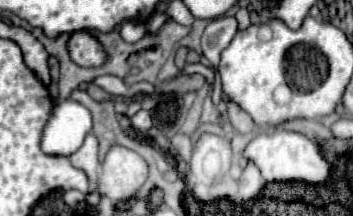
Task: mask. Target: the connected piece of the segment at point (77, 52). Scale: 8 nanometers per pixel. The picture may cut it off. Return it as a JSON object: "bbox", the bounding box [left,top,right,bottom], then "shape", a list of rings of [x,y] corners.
{"bbox":[70,31,104,67],"shape":[[[78,31],[78,33],[72,35],[70,55],[72,55],[72,61],[82,65],[82,67],[94,67],[94,65],[104,63],[104,49],[86,31]]]}

